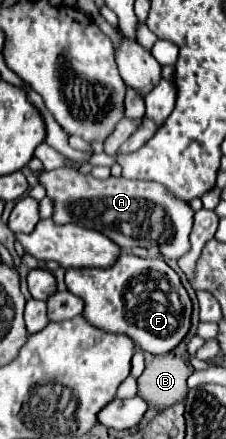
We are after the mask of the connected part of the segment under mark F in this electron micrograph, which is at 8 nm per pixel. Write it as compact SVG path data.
M121 253L117 261L107 269L67 269L67 289L85 301L83 317L105 331L129 335L143 351L163 355L179 345L191 327L191 299L181 285L179 275L163 259L141 259L133 253Z

